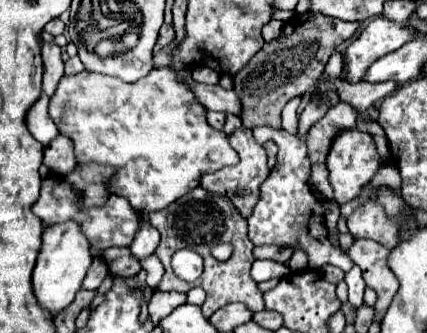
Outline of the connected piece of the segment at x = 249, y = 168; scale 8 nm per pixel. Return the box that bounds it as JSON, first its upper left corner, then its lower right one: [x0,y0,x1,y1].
[201,128,269,216]

